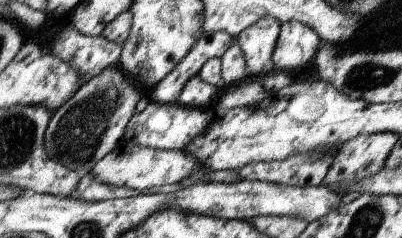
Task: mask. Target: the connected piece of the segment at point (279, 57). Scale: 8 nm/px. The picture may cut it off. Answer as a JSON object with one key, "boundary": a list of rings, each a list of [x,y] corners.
{"boundary":[[[299,21],[280,24],[280,35],[272,53],[276,70],[292,71],[314,58],[322,39],[308,25]]]}

